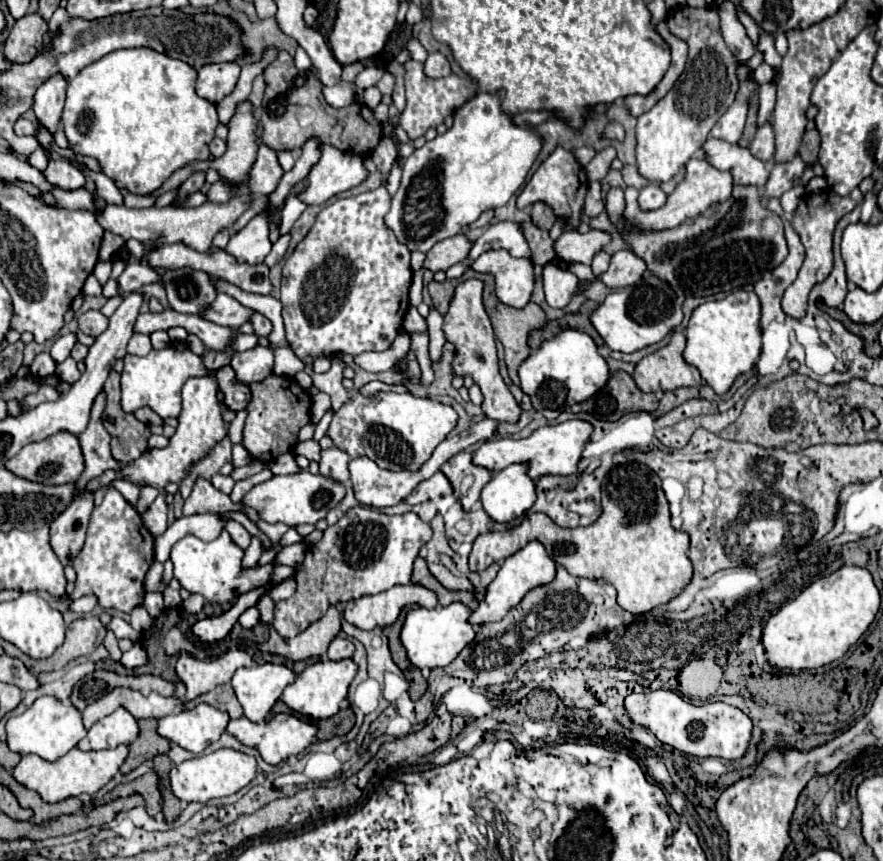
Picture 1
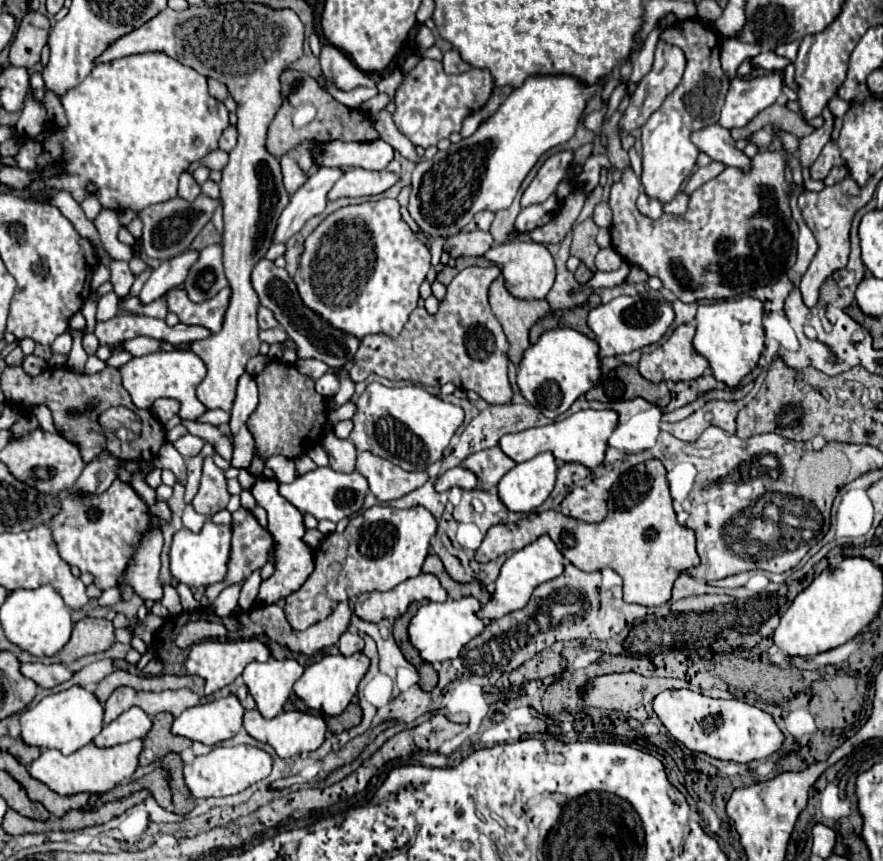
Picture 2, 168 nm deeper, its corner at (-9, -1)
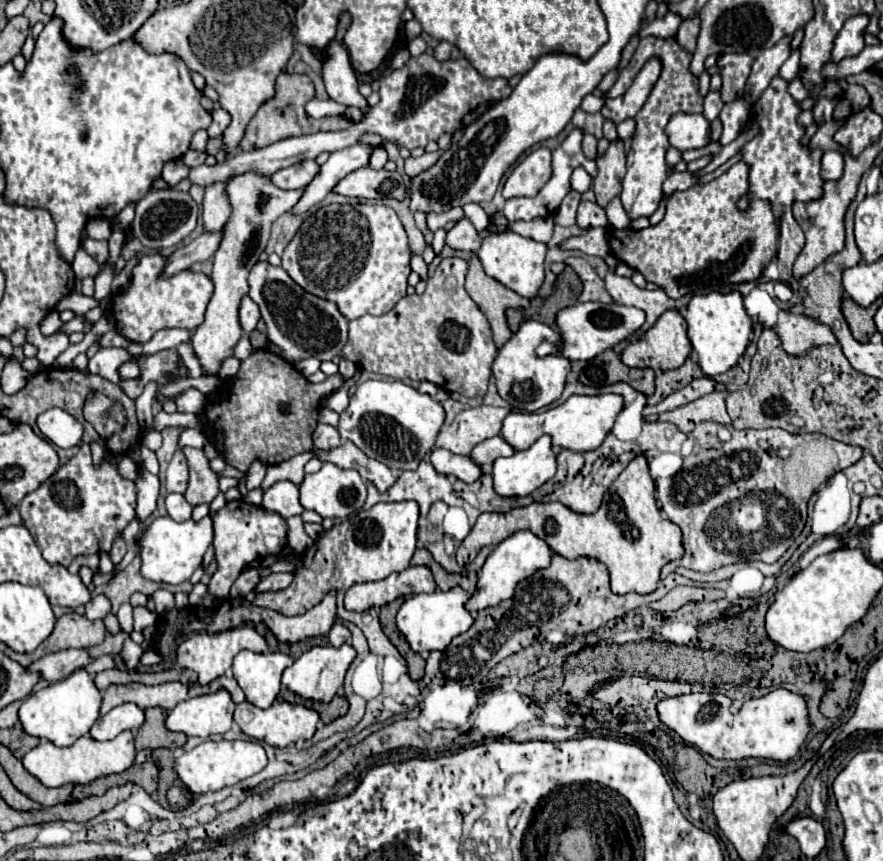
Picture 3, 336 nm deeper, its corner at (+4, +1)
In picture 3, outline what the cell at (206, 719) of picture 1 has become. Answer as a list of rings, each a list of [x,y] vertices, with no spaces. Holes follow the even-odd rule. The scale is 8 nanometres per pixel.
[[[226,689],[212,695],[200,695],[178,703],[166,717],[168,731],[196,735],[208,739],[216,733],[226,733],[232,727],[234,701]]]

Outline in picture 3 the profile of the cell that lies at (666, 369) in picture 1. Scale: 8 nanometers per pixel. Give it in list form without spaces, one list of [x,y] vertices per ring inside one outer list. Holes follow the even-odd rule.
[[[666,311],[660,315],[656,325],[650,327],[640,341],[630,343],[620,357],[626,367],[650,367],[654,371],[670,371],[670,369],[682,367],[682,363],[688,359],[690,351],[692,351],[692,347],[690,347],[688,335],[686,335],[686,321],[680,317],[678,311]]]

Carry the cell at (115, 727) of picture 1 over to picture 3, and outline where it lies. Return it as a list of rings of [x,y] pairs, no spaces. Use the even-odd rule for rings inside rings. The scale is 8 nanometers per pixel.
[[[124,703],[102,715],[90,729],[90,737],[96,741],[108,741],[122,731],[136,731],[144,723],[144,711],[134,703]]]

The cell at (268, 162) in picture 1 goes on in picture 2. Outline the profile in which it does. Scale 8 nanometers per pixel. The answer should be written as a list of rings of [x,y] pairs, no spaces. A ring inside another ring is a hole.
[[[289,155],[281,159],[281,171],[283,171],[285,189],[289,193],[295,193],[307,181],[307,173],[303,173],[303,169],[299,169],[299,165],[295,165],[295,159]]]

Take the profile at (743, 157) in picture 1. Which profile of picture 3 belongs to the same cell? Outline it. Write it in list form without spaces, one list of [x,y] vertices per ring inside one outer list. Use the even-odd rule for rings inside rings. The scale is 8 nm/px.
[[[678,113],[670,119],[666,135],[670,145],[680,151],[700,149],[710,143],[710,123],[704,119],[704,115]]]

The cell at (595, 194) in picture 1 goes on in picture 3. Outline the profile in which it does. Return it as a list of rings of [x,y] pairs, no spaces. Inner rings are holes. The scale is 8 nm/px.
[[[582,201],[578,207],[576,225],[580,229],[592,229],[592,227],[606,227],[606,211],[592,201]]]

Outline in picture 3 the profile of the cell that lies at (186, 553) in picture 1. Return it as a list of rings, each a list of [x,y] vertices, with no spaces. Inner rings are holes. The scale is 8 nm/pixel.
[[[158,517],[154,519],[144,531],[140,539],[140,557],[142,557],[142,567],[140,573],[156,583],[170,583],[178,585],[182,581],[188,581],[190,575],[202,565],[202,557],[206,549],[214,541],[214,527],[212,519],[204,517],[202,521],[182,521],[176,523],[170,517]]]

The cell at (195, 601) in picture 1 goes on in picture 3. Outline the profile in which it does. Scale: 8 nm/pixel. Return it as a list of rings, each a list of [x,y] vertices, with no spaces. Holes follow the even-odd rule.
[[[242,499],[226,503],[218,513],[212,517],[214,521],[214,559],[216,559],[216,571],[208,583],[208,595],[214,595],[214,599],[226,599],[230,595],[232,583],[238,579],[238,575],[252,563],[260,561],[266,555],[278,553],[286,543],[286,519],[282,519],[278,513],[270,513],[262,507],[248,505]]]

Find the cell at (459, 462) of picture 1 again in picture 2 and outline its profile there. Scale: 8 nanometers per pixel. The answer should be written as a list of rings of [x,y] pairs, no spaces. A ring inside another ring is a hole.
[[[499,447],[493,449],[483,449],[483,453],[473,453],[463,461],[465,469],[471,469],[479,477],[479,487],[489,491],[493,485],[499,483],[499,479],[513,469],[517,463],[507,457]]]

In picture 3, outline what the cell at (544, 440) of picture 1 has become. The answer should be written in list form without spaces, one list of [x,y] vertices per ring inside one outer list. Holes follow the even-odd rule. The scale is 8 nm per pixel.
[[[614,393],[594,395],[594,397],[572,395],[562,405],[540,411],[540,413],[510,413],[502,421],[500,435],[502,435],[502,439],[506,439],[506,443],[510,447],[514,447],[514,451],[528,449],[540,435],[550,435],[552,447],[562,447],[562,449],[586,453],[586,451],[594,451],[602,445],[602,441],[610,433],[620,409],[622,409],[622,397],[614,395]]]

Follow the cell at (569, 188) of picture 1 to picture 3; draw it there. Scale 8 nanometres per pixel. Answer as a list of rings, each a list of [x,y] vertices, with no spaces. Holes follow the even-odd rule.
[[[538,147],[532,151],[506,179],[502,195],[504,199],[512,197],[534,197],[544,183],[550,179],[552,151],[546,147]]]

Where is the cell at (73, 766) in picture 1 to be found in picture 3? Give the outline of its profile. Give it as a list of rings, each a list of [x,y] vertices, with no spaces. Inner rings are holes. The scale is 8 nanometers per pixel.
[[[122,731],[112,741],[94,741],[92,737],[84,735],[70,747],[56,747],[50,741],[40,741],[40,745],[28,751],[22,759],[22,765],[30,775],[34,775],[46,787],[62,787],[66,783],[90,785],[98,777],[106,777],[112,773],[122,773],[134,763],[134,737],[130,731]]]

